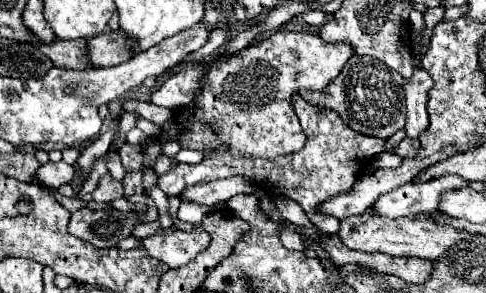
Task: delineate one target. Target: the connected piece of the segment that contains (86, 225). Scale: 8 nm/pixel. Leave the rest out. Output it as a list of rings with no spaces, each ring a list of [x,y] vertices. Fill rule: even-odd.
[[[86,206],[70,216],[68,232],[94,244],[96,248],[112,248],[120,240],[128,238],[136,224],[138,218],[134,214],[122,214],[118,210],[92,210]]]

